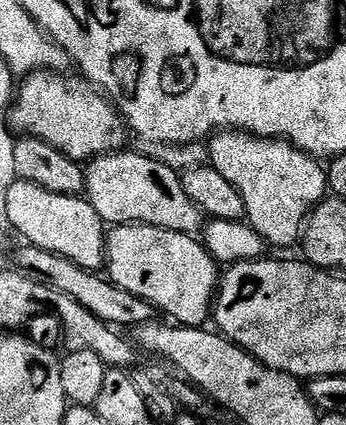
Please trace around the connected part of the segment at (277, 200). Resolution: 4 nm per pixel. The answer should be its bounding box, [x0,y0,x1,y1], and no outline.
[207,130,328,248]

